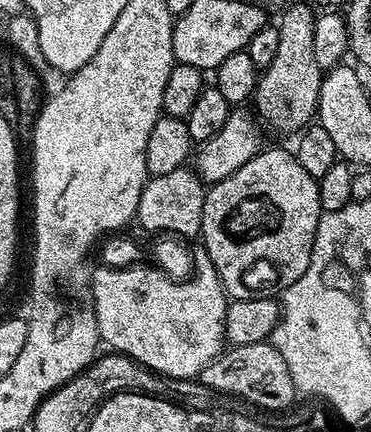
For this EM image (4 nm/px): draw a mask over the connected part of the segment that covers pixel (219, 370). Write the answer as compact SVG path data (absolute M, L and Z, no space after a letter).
M268 341L241 347L229 346L200 370L198 381L221 396L237 395L256 407L265 407L268 413L291 408L298 398L294 377L290 377L290 369L286 361L282 361L282 353L278 353L278 349Z

